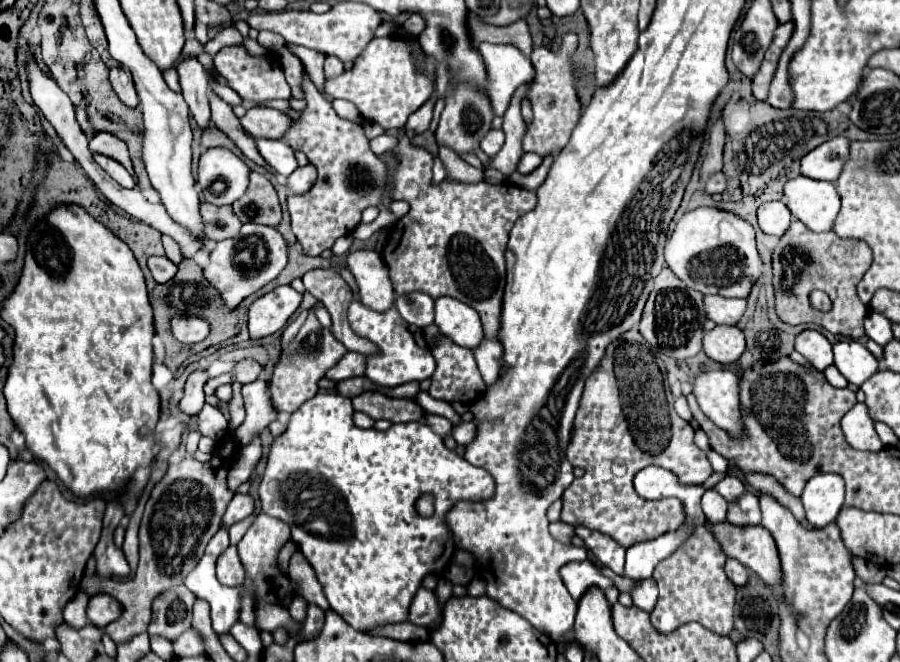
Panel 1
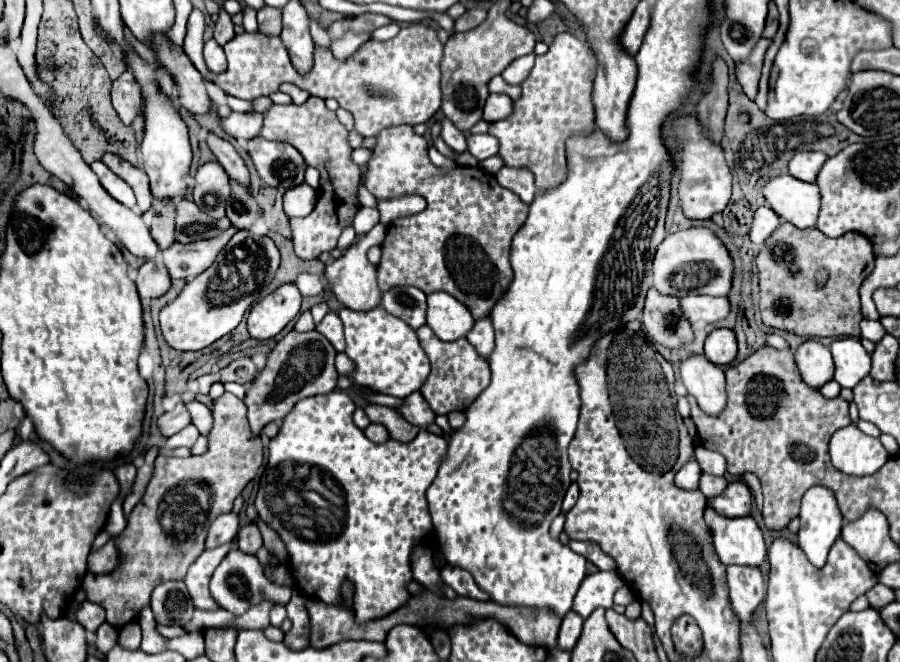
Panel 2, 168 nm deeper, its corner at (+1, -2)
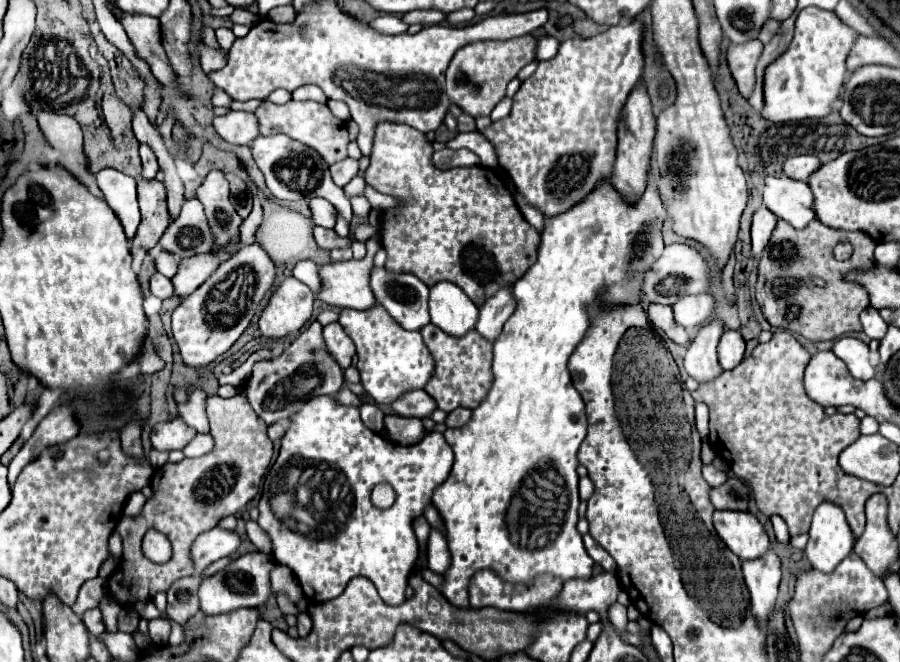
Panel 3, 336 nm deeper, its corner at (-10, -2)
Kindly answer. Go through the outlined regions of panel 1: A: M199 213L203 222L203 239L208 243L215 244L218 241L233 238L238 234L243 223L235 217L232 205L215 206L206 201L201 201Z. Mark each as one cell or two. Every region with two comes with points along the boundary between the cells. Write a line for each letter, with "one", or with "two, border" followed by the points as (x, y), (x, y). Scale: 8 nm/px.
A: one

